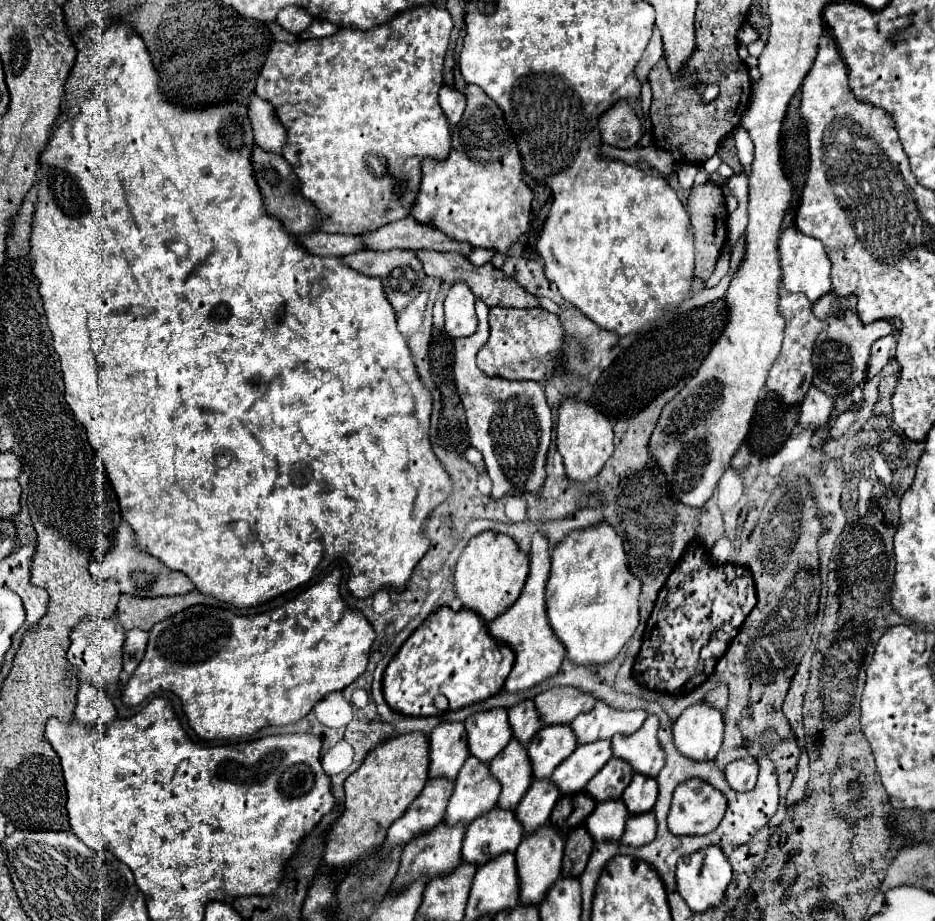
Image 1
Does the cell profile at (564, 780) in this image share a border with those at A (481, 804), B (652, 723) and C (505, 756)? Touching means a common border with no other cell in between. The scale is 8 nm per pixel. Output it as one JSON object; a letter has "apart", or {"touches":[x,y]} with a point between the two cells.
{"A":"apart","B":{"touches":[611,748]},"C":"apart"}

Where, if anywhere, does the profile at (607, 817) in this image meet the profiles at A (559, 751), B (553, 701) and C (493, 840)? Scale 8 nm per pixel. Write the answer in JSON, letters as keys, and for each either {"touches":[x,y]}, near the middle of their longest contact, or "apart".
{"A":"apart","B":"apart","C":"apart"}

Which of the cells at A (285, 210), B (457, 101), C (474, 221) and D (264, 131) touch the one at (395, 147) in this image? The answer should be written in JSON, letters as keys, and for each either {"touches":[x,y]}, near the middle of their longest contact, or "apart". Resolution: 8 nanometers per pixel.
{"A":{"touches":[301,191]},"B":{"touches":[442,110]},"C":{"touches":[420,169]},"D":{"touches":[277,117]}}

